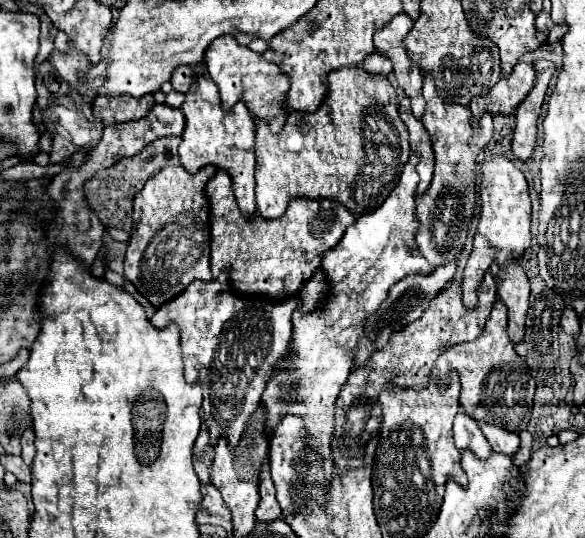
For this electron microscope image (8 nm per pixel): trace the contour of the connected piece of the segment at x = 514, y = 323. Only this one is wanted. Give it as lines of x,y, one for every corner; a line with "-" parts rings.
518,261
508,263
504,269
498,265
492,265
490,269
494,281
496,281
496,293
498,299
508,309
508,337
510,341
522,343
524,339
524,327
526,327
526,315
528,315
528,299
530,299
530,283
524,273
524,269
518,265

